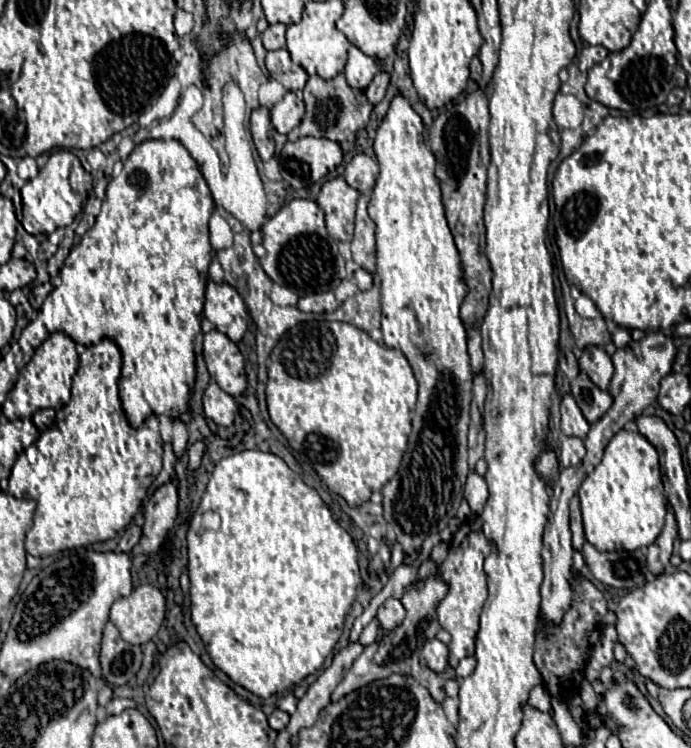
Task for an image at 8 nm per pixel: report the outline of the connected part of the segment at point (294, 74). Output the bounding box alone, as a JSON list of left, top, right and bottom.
[265,48,307,92]

